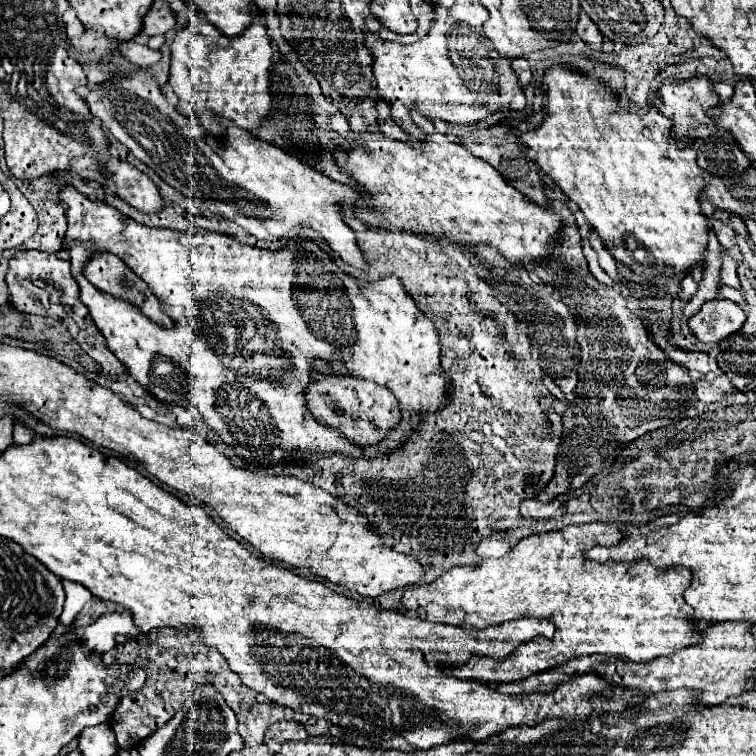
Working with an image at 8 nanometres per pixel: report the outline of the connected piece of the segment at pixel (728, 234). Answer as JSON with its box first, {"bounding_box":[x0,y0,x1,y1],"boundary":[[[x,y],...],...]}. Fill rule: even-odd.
{"bounding_box":[711,219,733,249],"boundary":[[[713,219],[711,221],[711,227],[713,227],[713,231],[717,233],[717,239],[719,239],[719,243],[725,247],[725,249],[731,249],[731,239],[733,239],[733,227],[729,225],[729,221],[721,221],[721,219]]]}

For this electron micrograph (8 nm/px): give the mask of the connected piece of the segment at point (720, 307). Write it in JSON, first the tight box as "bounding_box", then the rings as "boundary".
{"bounding_box":[687,299,747,343],"boundary":[[[713,299],[707,301],[699,313],[695,313],[687,325],[691,333],[703,343],[719,343],[731,333],[739,331],[745,323],[747,315],[739,307],[739,303],[729,299]]]}

